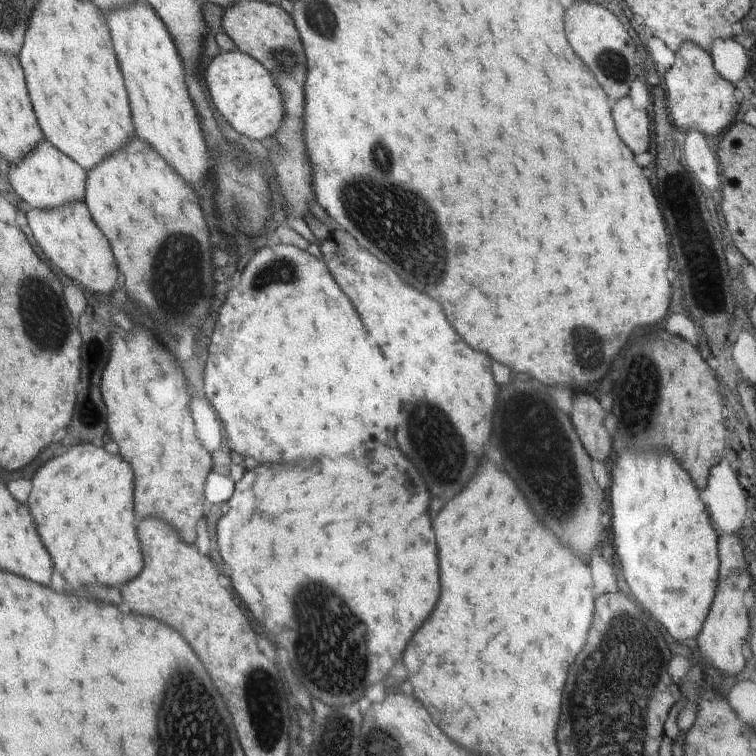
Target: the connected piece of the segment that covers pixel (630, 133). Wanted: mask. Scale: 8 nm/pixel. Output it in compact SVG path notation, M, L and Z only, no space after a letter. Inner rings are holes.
M629 96L620 98L614 102L612 118L616 122L616 130L626 146L634 154L642 154L648 150L650 144L650 120L644 110L638 110L633 106Z

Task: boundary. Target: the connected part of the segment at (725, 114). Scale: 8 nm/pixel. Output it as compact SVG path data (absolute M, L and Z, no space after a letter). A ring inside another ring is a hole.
M686 41L675 52L674 64L665 72L666 101L670 121L674 128L698 129L706 136L718 136L730 124L738 112L734 98L734 85L716 72L711 56L698 43Z

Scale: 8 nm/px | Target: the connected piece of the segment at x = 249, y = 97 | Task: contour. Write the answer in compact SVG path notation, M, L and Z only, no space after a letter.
M240 50L218 52L214 60L208 62L206 82L217 109L240 134L260 141L273 136L281 128L286 118L283 94L278 82L257 59Z

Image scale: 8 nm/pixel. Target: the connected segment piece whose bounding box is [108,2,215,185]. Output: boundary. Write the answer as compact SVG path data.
M134 2L132 6L124 6L124 8L115 8L114 12L108 11L109 14L109 26L110 30L114 30L114 46L118 46L118 62L122 62L122 74L126 74L126 86L130 86L130 106L134 106L134 126L138 126L136 134L140 138L146 138L156 150L162 150L162 156L170 163L170 166L173 166L173 169L181 174L181 177L186 181L190 182L191 185L196 184L196 182L202 182L206 172L212 168L212 154L208 152L206 154L206 141L205 136L200 134L200 124L198 124L198 118L196 118L196 110L194 106L190 104L190 94L188 94L188 88L186 88L186 82L184 82L184 64L176 52L176 46L166 30L166 26L162 24L162 20L156 16L156 12L152 8L146 8L142 2Z

